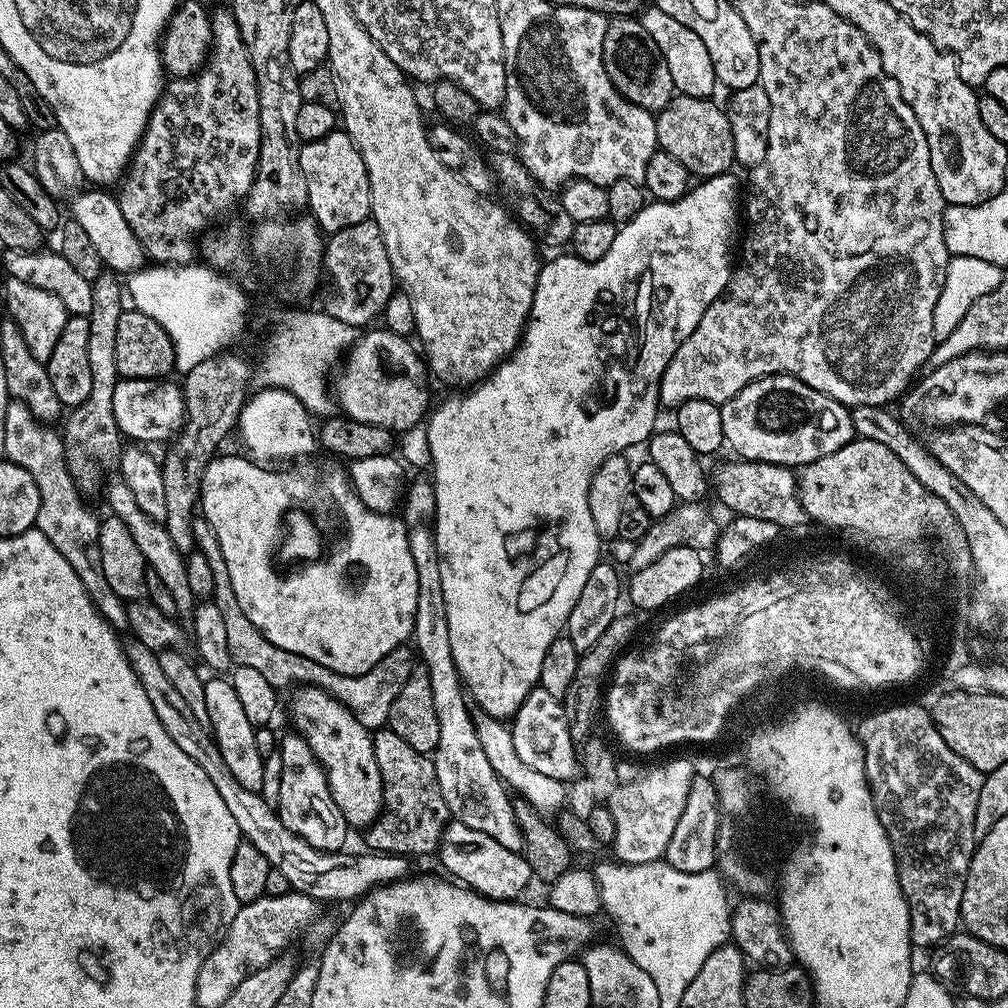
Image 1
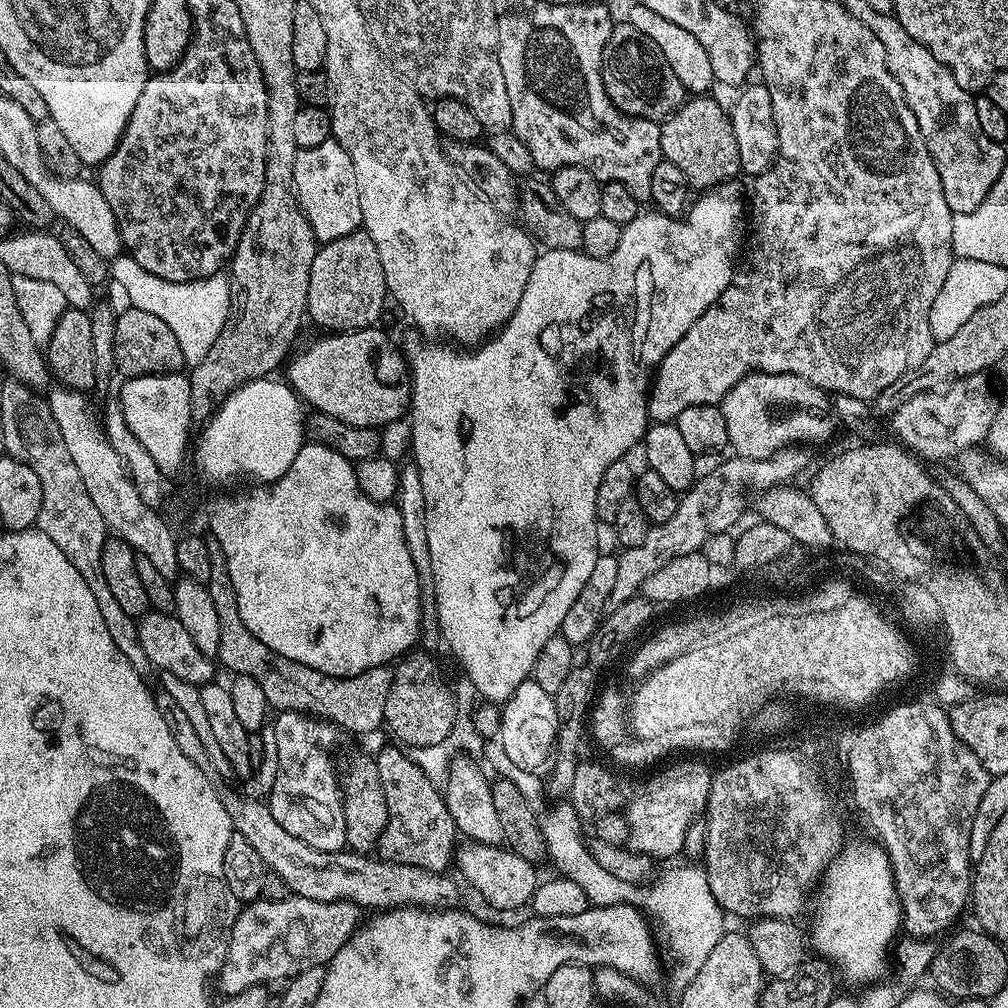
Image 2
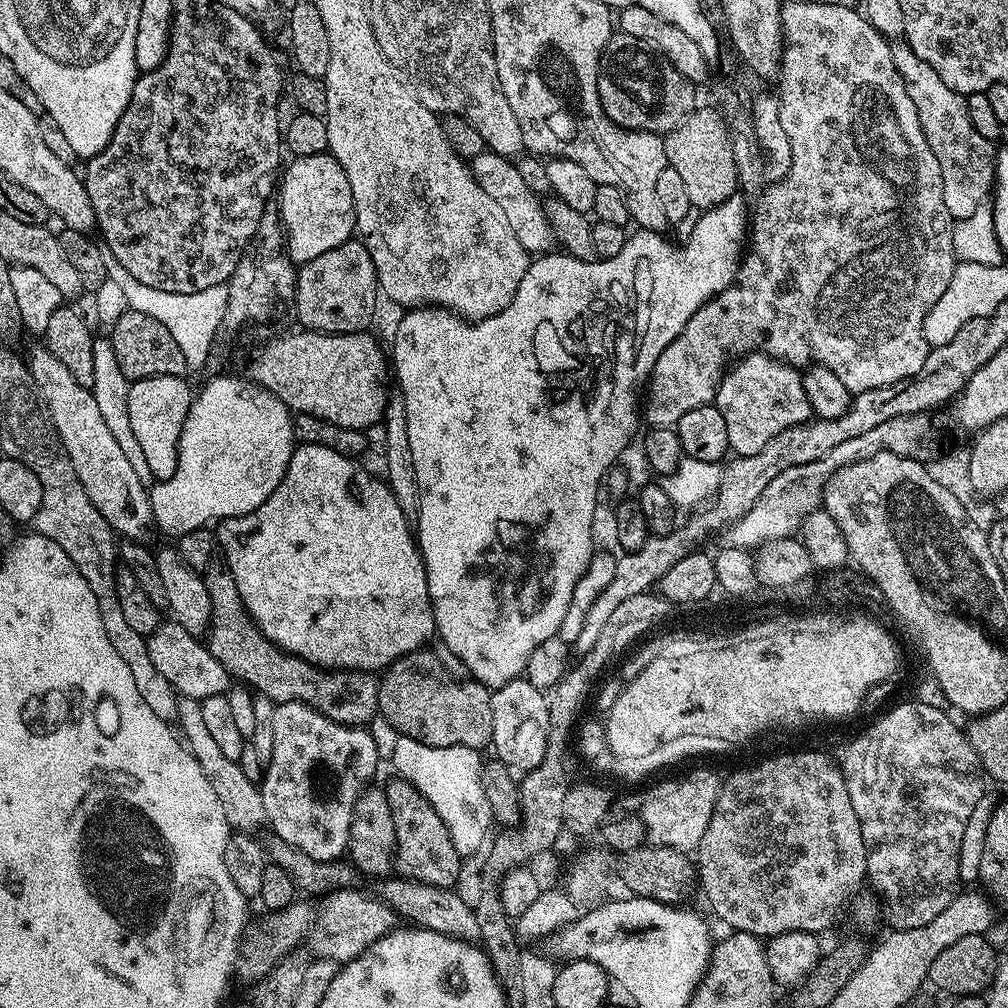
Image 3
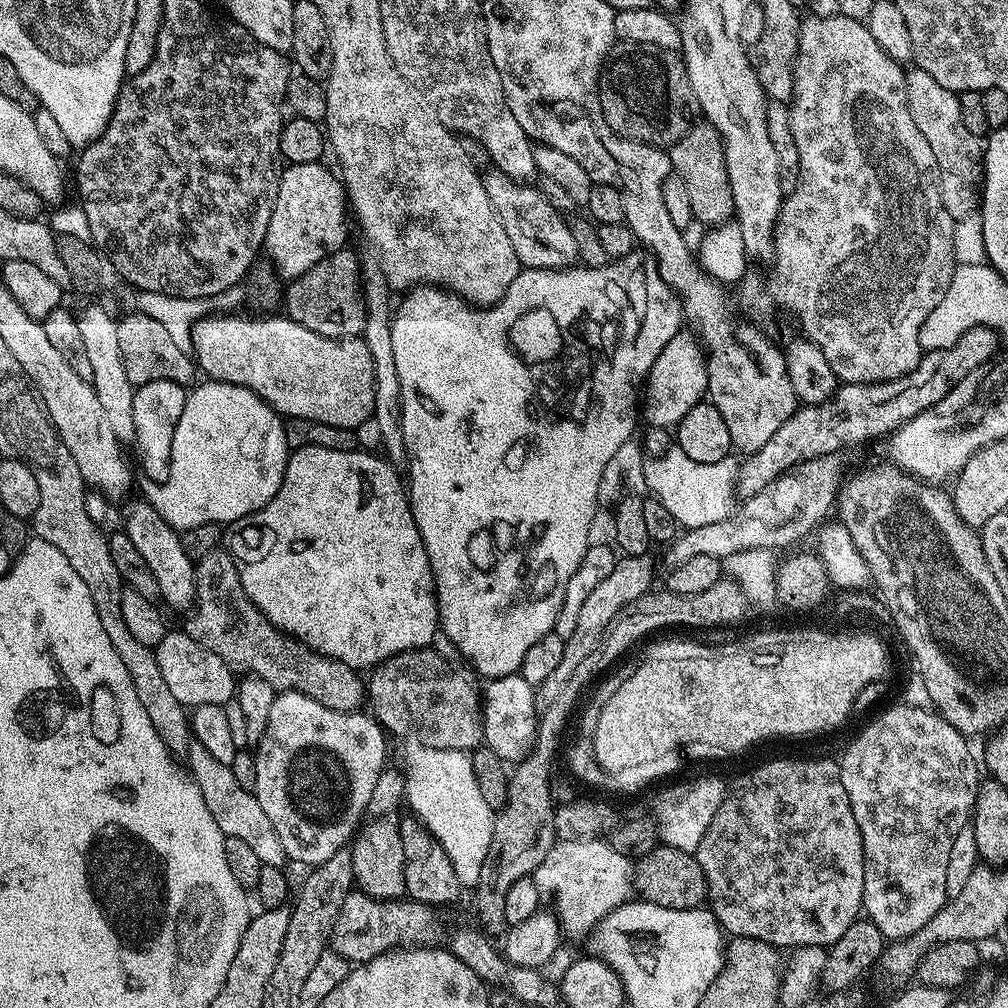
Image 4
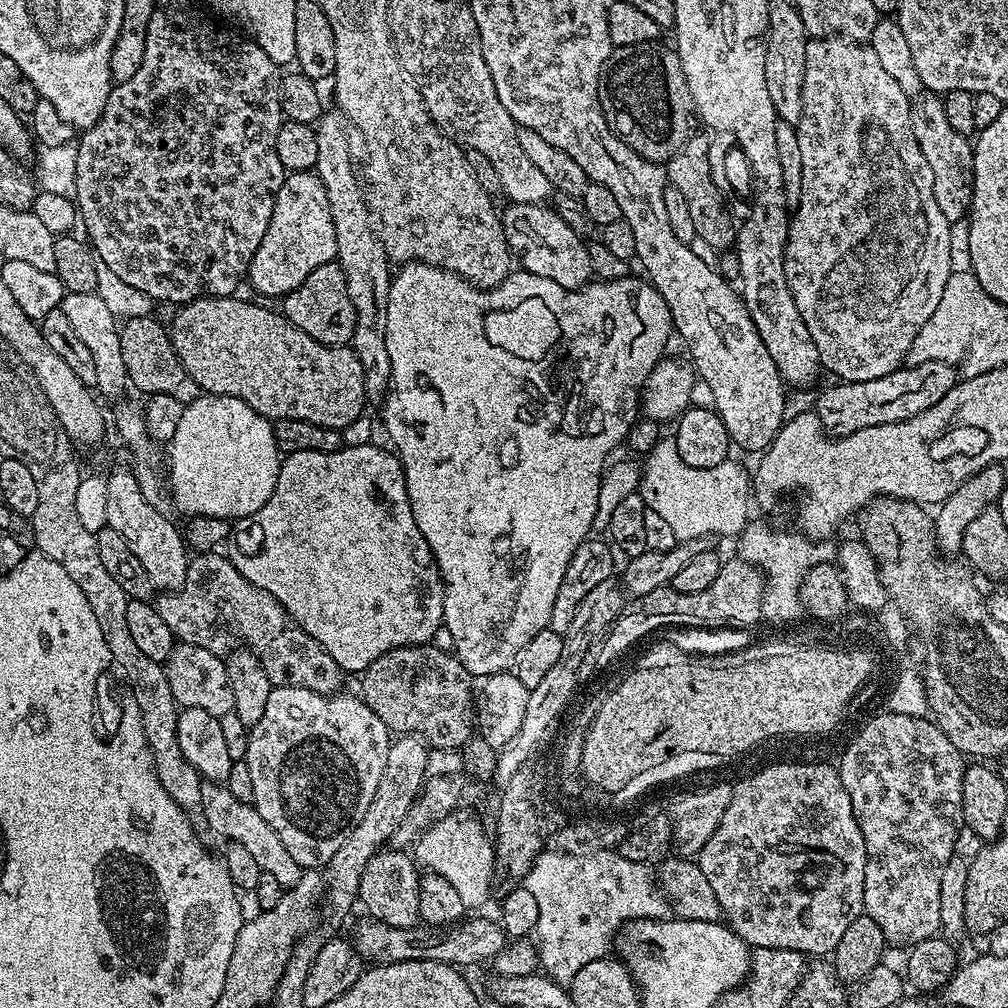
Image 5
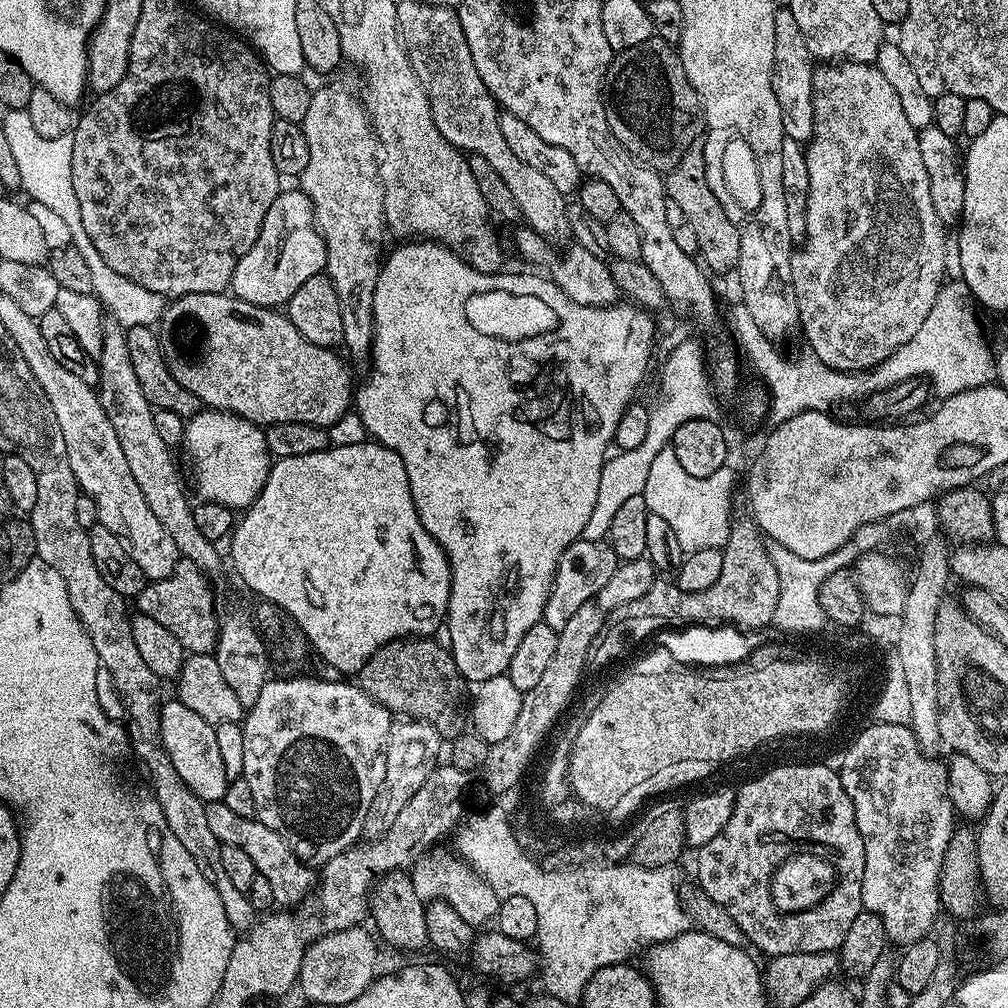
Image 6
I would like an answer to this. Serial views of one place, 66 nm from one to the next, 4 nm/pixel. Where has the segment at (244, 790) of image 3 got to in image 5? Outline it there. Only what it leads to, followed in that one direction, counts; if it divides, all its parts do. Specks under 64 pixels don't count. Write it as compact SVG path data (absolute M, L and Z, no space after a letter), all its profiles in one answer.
M202 783L203 816L210 831L224 836L225 841L237 840L239 844L246 846L246 850L253 856L254 862L258 862L261 872L275 877L283 889L292 888L298 883L302 869L298 866L298 862L294 862L294 858L290 858L286 846L282 846L282 838L278 838L274 826L265 822L262 814L258 814L258 810L252 804L240 802L234 798L234 795L230 794L230 790L223 783Z

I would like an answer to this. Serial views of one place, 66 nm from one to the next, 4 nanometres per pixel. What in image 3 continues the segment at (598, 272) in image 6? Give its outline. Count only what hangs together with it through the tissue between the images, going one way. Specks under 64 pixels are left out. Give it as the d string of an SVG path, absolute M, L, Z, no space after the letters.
M484 151L482 154L471 157L470 167L472 176L498 202L502 214L506 214L506 222L510 222L510 230L514 230L518 242L530 254L547 254L553 251L554 239L552 236L552 224L546 218L541 197L532 193L528 180L515 168L513 161L507 156L500 156L496 152Z

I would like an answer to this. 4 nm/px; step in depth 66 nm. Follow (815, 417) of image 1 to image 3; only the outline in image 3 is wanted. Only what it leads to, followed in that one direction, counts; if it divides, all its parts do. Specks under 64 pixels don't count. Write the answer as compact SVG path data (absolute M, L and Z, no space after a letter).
M758 351L739 357L725 371L714 403L726 422L728 446L736 456L758 454L758 450L762 450L766 442L782 434L782 430L807 424L814 416L806 398L803 375L793 365Z

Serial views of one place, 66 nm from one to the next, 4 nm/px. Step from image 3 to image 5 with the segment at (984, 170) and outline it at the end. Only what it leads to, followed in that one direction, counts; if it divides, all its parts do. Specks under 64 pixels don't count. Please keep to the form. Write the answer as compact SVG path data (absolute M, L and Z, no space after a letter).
M928 94L912 109L912 129L926 162L930 162L930 171L934 173L934 198L938 201L938 210L946 214L949 224L965 219L968 207L972 205L974 190L974 158L972 157L973 141L958 134L946 118L944 101L939 95Z

